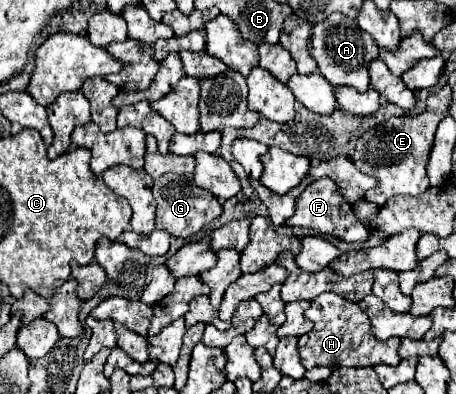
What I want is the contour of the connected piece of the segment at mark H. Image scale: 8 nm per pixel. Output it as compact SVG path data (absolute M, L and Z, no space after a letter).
M324 292L312 306L306 310L306 318L314 322L314 330L310 334L300 336L298 350L304 362L304 368L314 366L328 366L328 368L342 368L342 366L376 366L376 364L398 364L402 358L398 354L400 338L390 338L386 342L376 340L372 336L372 324L362 308L356 302L344 300L336 292Z

